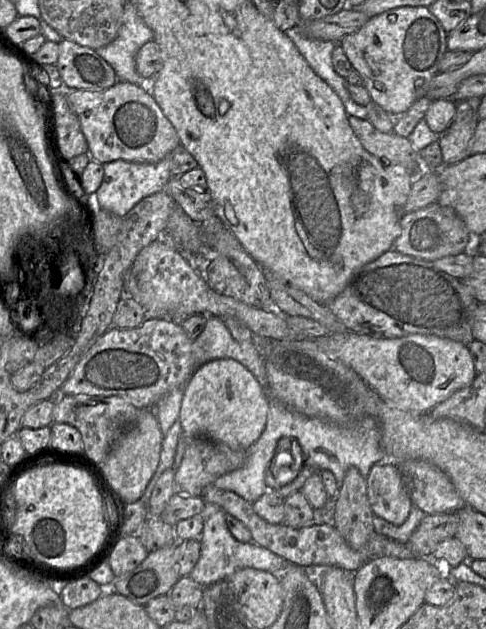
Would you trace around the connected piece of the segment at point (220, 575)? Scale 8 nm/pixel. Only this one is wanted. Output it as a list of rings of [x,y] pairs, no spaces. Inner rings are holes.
[[[207,504],[204,514],[204,529],[199,537],[201,544],[200,558],[189,575],[201,586],[208,587],[216,582],[226,580],[242,568],[253,568],[280,576],[289,564],[284,558],[254,542],[243,543],[238,541],[228,529],[226,524],[227,513],[224,510]]]

